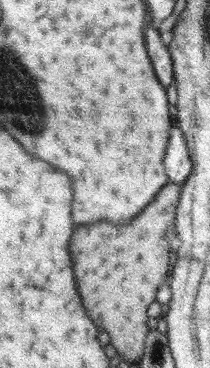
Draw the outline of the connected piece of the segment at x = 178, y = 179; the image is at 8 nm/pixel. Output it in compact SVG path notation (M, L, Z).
M177 124L172 126L164 162L170 182L182 185L190 175L192 160L184 134Z

